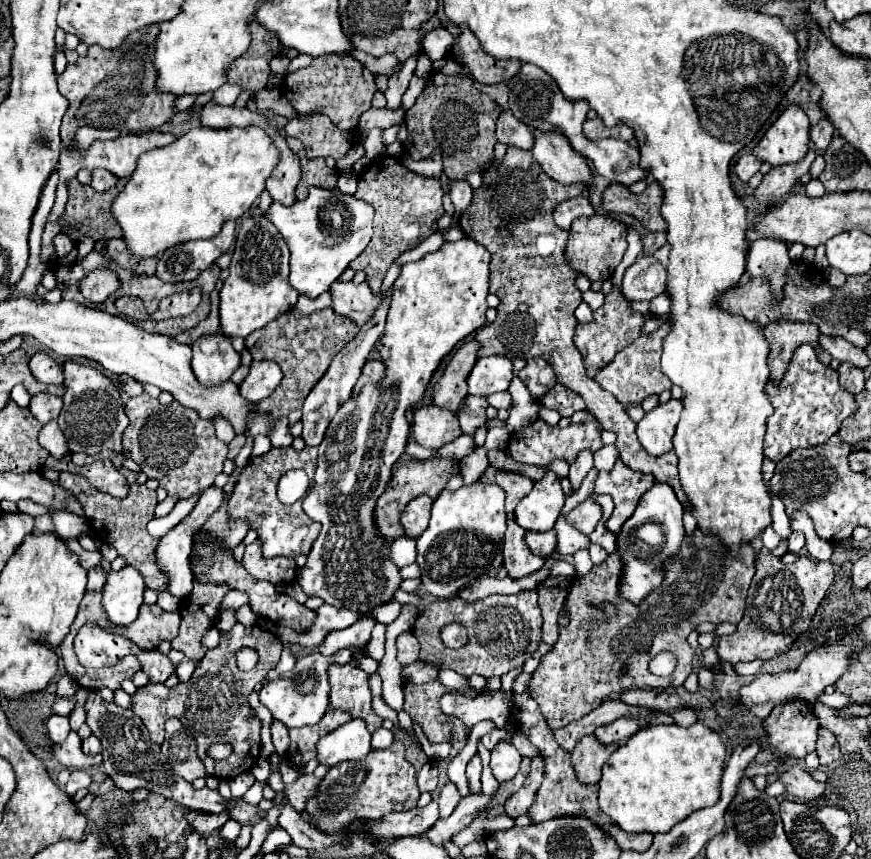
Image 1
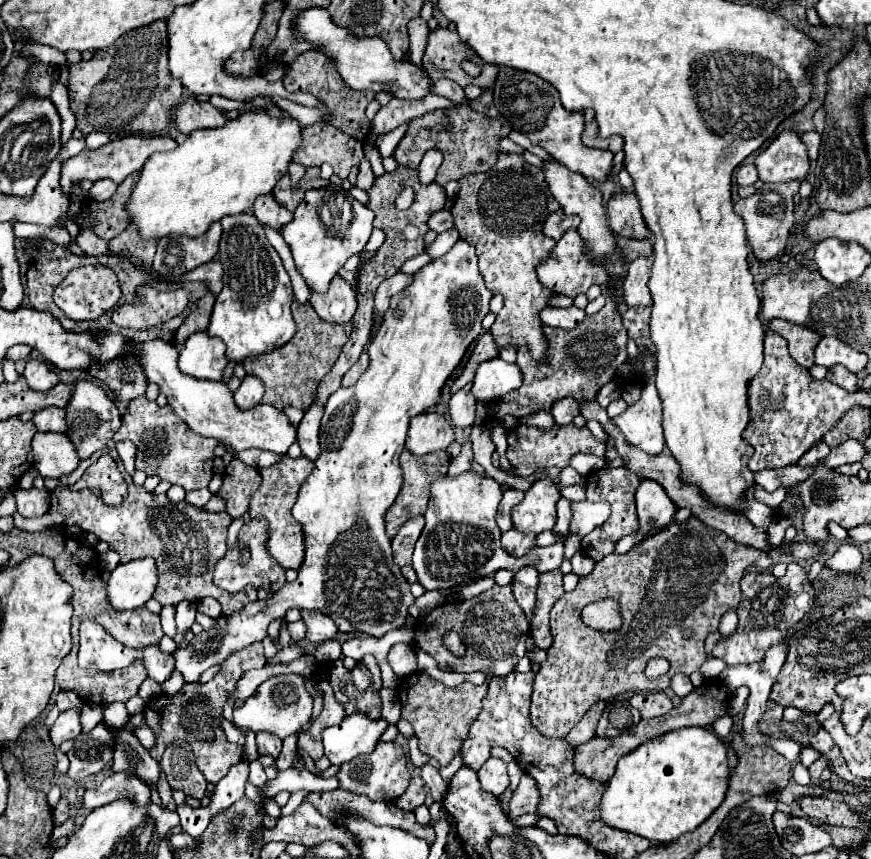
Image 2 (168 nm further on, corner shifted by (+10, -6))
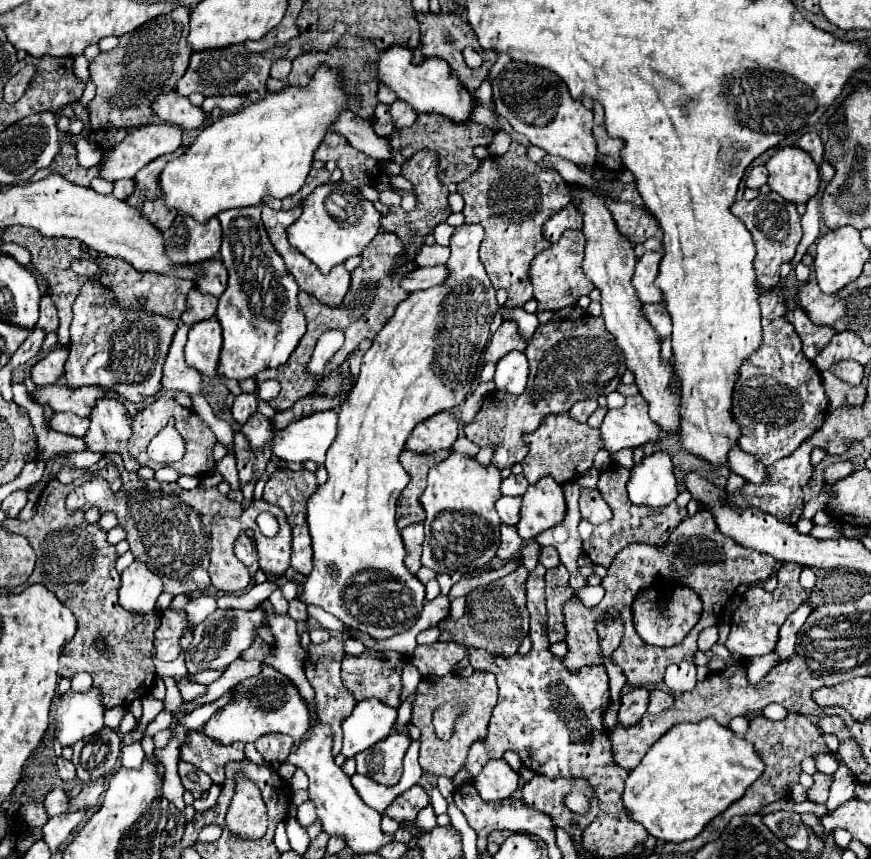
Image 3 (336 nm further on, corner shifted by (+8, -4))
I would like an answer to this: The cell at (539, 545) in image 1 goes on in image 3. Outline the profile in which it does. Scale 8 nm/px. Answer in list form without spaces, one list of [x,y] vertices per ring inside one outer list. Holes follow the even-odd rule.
[[[501,526],[501,542],[497,548],[497,558],[501,560],[509,560],[511,556],[515,556],[523,546],[523,540],[519,538],[517,530],[513,526]]]

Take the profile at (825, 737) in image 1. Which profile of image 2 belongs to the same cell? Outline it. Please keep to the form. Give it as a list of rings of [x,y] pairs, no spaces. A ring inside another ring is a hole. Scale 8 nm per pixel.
[[[819,756],[811,766],[809,766],[809,774],[811,774],[811,784],[817,786],[821,780],[827,780],[831,776],[831,768],[827,764],[827,760],[823,756]]]

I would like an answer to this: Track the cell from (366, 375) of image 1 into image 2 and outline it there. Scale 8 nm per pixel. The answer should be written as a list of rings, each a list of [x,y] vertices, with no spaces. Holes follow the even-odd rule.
[[[363,350],[363,354],[361,354],[361,358],[359,358],[359,362],[355,364],[355,366],[351,366],[351,370],[343,376],[343,380],[341,380],[341,386],[353,386],[359,378],[361,378],[361,374],[367,370],[367,366],[369,366],[369,356],[367,356],[367,352]]]

